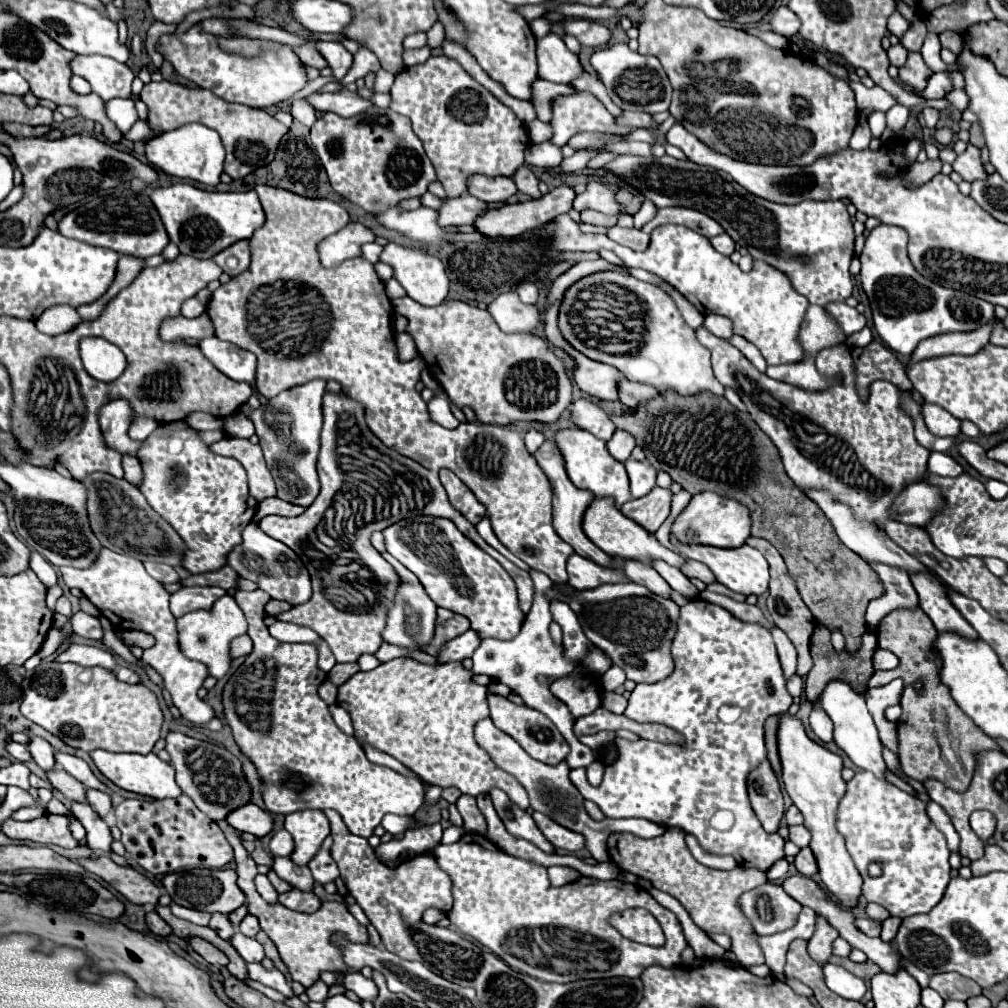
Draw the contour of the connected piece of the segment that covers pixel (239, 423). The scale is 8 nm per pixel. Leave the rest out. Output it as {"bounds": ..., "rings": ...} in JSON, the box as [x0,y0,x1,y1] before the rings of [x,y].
{"bounds":[223,412,255,438],"rings":[[[235,412],[229,418],[225,418],[223,430],[227,436],[237,436],[237,438],[251,438],[255,434],[251,420],[247,420],[241,412]]]}

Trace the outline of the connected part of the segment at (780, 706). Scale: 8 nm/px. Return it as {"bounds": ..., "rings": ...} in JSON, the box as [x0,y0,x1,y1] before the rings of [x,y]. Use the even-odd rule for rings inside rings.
{"bounds":[569,600,793,872],"rings":[[[691,600],[689,604],[685,604],[679,612],[679,620],[677,620],[677,634],[673,638],[673,644],[671,644],[671,656],[673,656],[673,662],[675,662],[675,670],[661,682],[657,684],[637,684],[637,688],[631,692],[631,698],[629,698],[629,706],[625,710],[625,716],[635,720],[635,722],[657,722],[657,724],[665,724],[677,732],[681,732],[685,736],[685,746],[671,746],[671,744],[659,744],[659,742],[649,742],[649,740],[623,740],[623,738],[615,738],[615,744],[617,744],[617,752],[619,756],[605,766],[605,774],[603,774],[603,782],[595,788],[591,786],[586,777],[586,768],[577,768],[571,770],[569,774],[569,780],[575,784],[575,788],[581,792],[581,796],[585,800],[591,800],[595,802],[601,812],[607,816],[607,818],[645,818],[645,820],[651,820],[663,828],[681,828],[685,830],[687,834],[691,832],[699,844],[707,850],[707,852],[713,852],[713,854],[729,854],[737,860],[739,866],[743,868],[757,868],[757,870],[763,870],[767,872],[777,860],[785,858],[785,852],[783,852],[783,844],[785,840],[775,832],[775,834],[769,834],[763,830],[761,822],[757,820],[751,804],[749,804],[749,798],[747,798],[747,774],[767,758],[767,750],[765,750],[765,742],[763,742],[763,724],[769,716],[775,716],[775,714],[785,714],[793,702],[791,694],[787,692],[785,688],[785,676],[783,676],[783,670],[781,670],[781,664],[779,664],[779,656],[777,656],[777,650],[775,650],[775,642],[769,634],[769,630],[765,630],[763,626],[757,626],[757,624],[749,624],[749,622],[741,622],[737,620],[735,616],[731,616],[725,608],[721,606],[715,606],[715,604],[709,604],[705,600]],[[723,704],[731,704],[731,706],[739,706],[743,710],[741,718],[733,724],[723,724],[719,718],[717,718],[717,710],[723,706]]]}

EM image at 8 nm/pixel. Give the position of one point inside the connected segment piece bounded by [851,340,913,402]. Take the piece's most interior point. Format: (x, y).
(874, 362)

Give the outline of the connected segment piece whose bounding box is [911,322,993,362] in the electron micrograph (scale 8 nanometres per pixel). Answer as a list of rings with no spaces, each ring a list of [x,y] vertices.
[[[989,322],[987,326],[981,326],[979,330],[971,330],[967,334],[939,334],[935,338],[923,340],[915,348],[915,354],[911,356],[911,362],[927,360],[927,358],[933,358],[933,356],[945,356],[945,354],[973,356],[989,344],[991,330],[993,330],[993,324]]]

